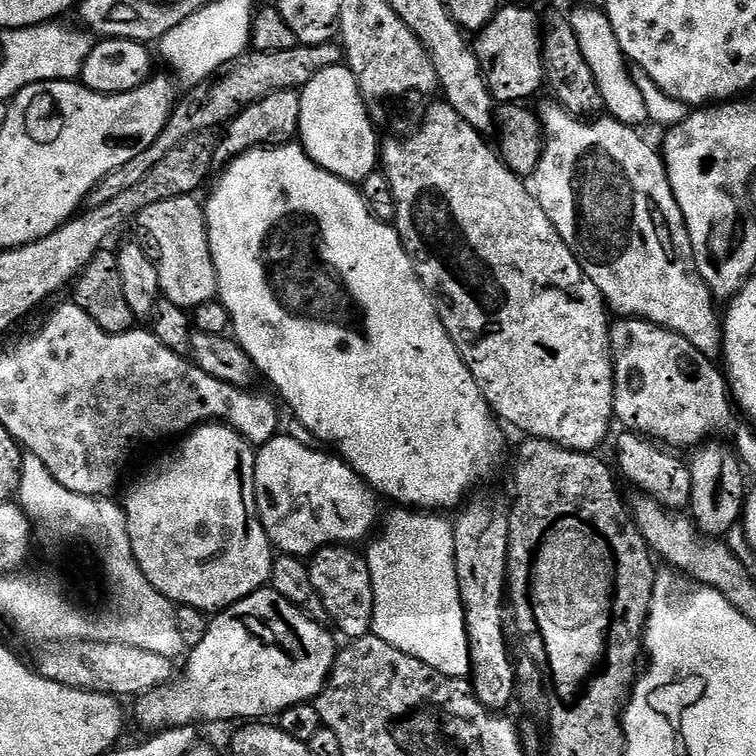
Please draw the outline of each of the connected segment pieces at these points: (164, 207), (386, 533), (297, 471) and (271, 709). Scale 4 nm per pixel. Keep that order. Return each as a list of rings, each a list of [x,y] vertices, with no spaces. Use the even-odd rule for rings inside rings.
[[[190,195],[166,198],[166,202],[154,202],[154,206],[146,206],[146,210],[142,210],[134,221],[135,227],[140,227],[150,239],[156,240],[150,252],[156,261],[163,299],[185,310],[194,310],[199,304],[209,303],[217,295],[216,267],[208,245],[208,222],[204,218],[204,204],[196,199],[195,195]]]
[[[428,510],[396,511],[400,512],[389,514],[384,529],[382,524],[380,537],[378,532],[367,545],[374,590],[371,635],[420,659],[442,676],[467,677],[472,659],[456,577],[453,521]]]
[[[277,434],[256,452],[256,513],[260,515],[260,521],[268,539],[272,541],[273,549],[289,556],[308,558],[321,548],[352,546],[357,543],[355,540],[367,541],[377,527],[376,515],[380,512],[379,502],[381,503],[377,493],[373,492],[372,487],[339,455],[327,456],[320,451],[319,447],[307,448],[290,436]]]
[[[265,586],[259,592],[250,594],[242,598],[237,604],[231,604],[211,617],[206,638],[198,642],[198,646],[187,653],[188,665],[184,668],[184,673],[177,675],[168,683],[151,688],[148,692],[141,693],[135,697],[136,720],[142,727],[148,728],[149,733],[163,732],[166,728],[187,728],[189,726],[199,725],[199,720],[238,720],[236,722],[263,721],[265,718],[275,717],[282,710],[286,710],[295,704],[307,704],[315,701],[316,697],[324,691],[328,683],[328,675],[332,672],[332,663],[336,661],[338,644],[332,641],[333,633],[325,625],[317,624],[315,620],[310,619],[301,608],[296,608],[286,598],[282,598],[278,593],[273,592],[271,587]]]

